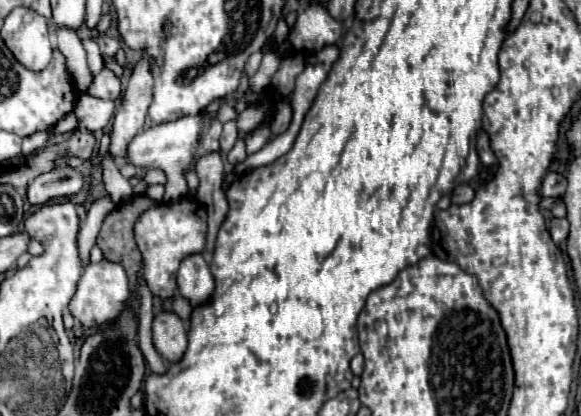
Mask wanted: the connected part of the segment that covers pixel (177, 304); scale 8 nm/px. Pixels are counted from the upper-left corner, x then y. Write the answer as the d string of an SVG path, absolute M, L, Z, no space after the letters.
M175 295L175 297L173 297L173 313L179 315L181 321L185 321L185 323L189 321L189 317L191 317L191 309L193 309L193 307L191 307L181 295Z

